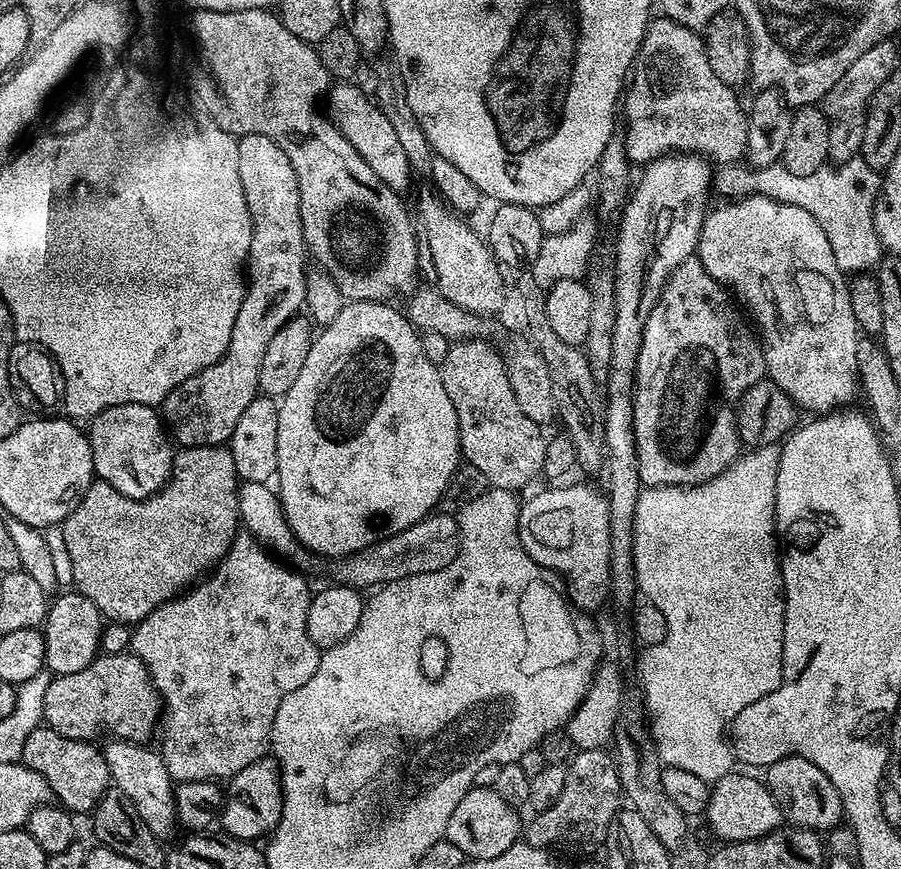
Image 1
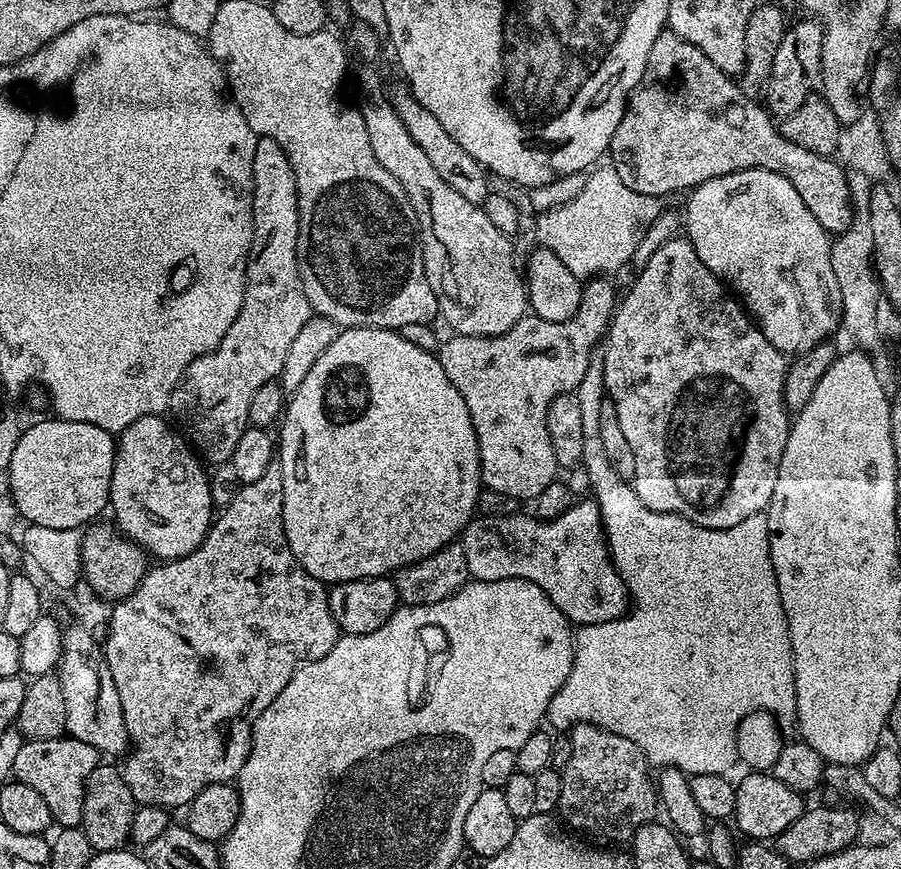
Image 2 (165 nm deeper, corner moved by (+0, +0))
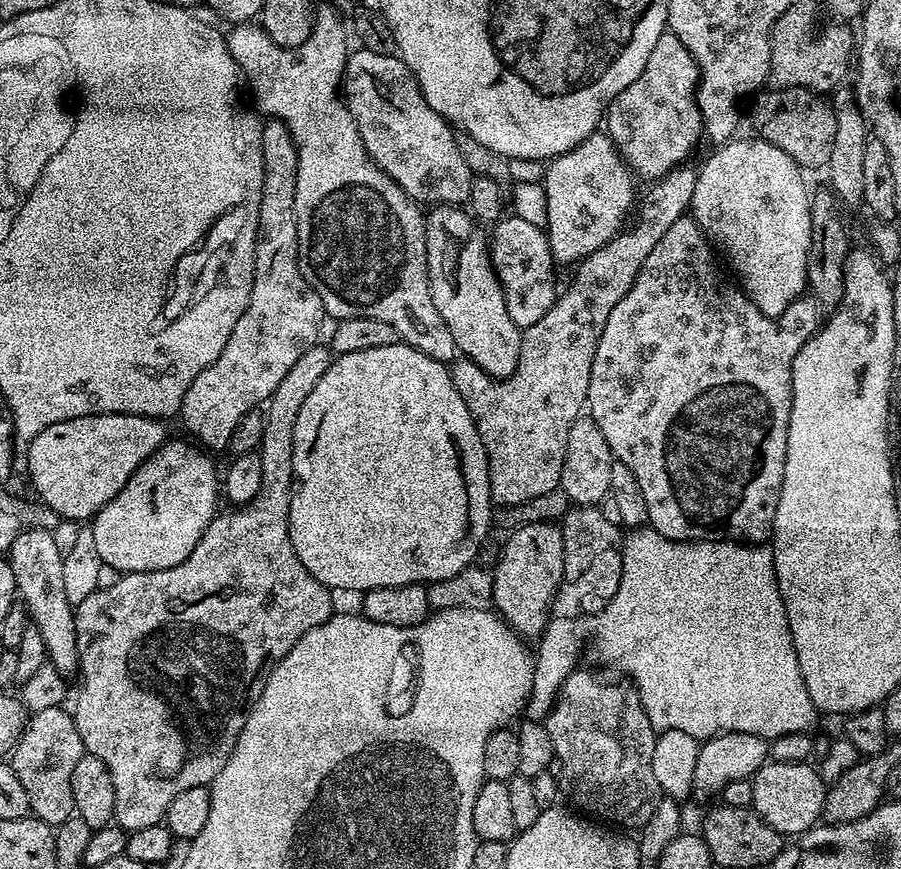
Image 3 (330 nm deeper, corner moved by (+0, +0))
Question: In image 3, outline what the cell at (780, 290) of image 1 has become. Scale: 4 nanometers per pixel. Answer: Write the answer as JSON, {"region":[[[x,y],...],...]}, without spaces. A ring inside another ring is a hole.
{"region":[[[733,138],[719,145],[708,156],[704,165],[699,165],[690,205],[690,215],[713,245],[720,244],[723,259],[732,263],[744,293],[762,310],[762,314],[773,318],[784,315],[784,311],[808,288],[808,251],[810,250],[810,188],[804,185],[805,173],[795,164],[790,154],[782,154],[778,146],[759,138],[740,140]]]}

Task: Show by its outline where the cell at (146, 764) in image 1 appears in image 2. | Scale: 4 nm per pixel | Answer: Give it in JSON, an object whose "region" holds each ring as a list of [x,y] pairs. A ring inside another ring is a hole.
{"region":[[[80,624],[67,625],[63,629],[63,639],[64,650],[58,675],[66,702],[67,735],[94,746],[94,750],[105,757],[123,757],[130,748],[126,718],[122,714],[122,698],[118,698],[118,686],[114,686],[114,678],[110,678],[110,666],[106,666],[101,641],[95,640],[91,630]]]}

